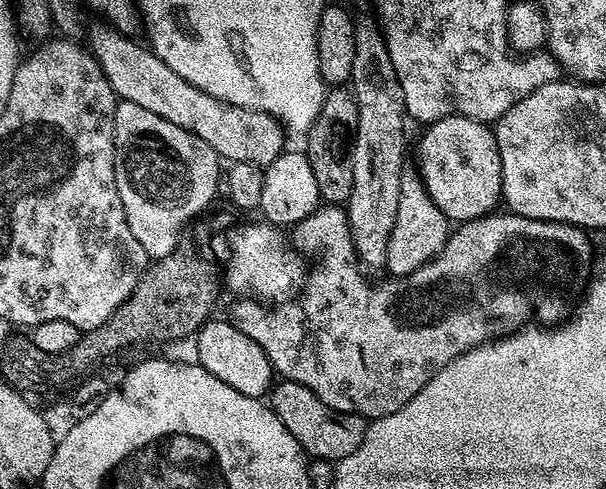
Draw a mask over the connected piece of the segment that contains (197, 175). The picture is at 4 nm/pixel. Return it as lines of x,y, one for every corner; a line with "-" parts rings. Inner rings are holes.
117,102
114,117
114,173
118,185
118,197
122,197
122,209
130,225
130,233
138,237
142,249
146,249
149,260
166,257
178,245
180,236
197,217
209,210
212,198
217,198
217,187
222,180
222,160
202,137
186,129
178,129
170,121
149,113
133,103

